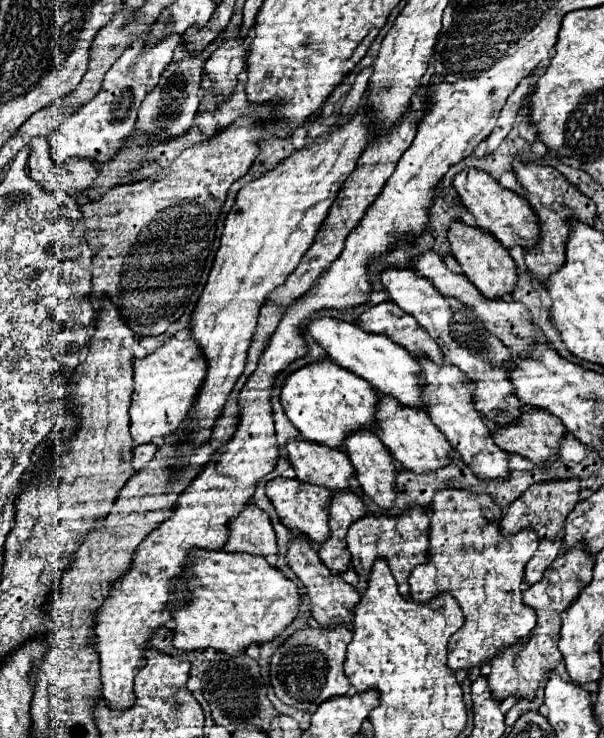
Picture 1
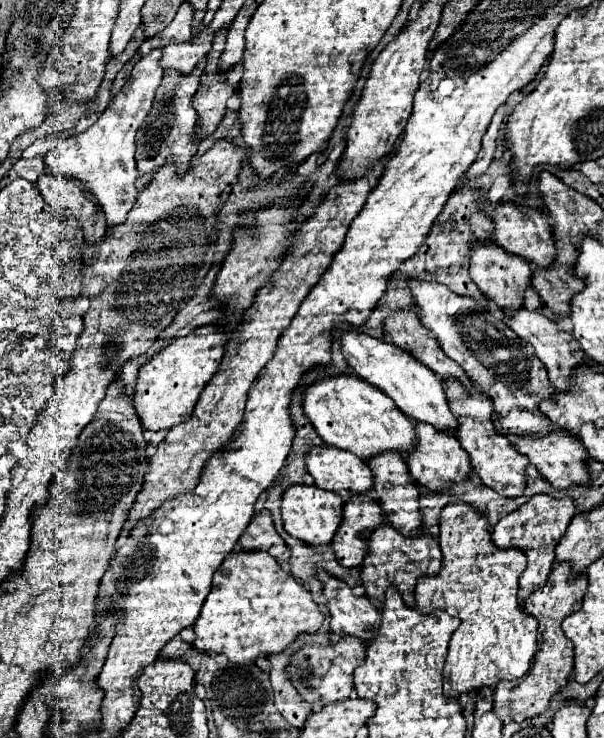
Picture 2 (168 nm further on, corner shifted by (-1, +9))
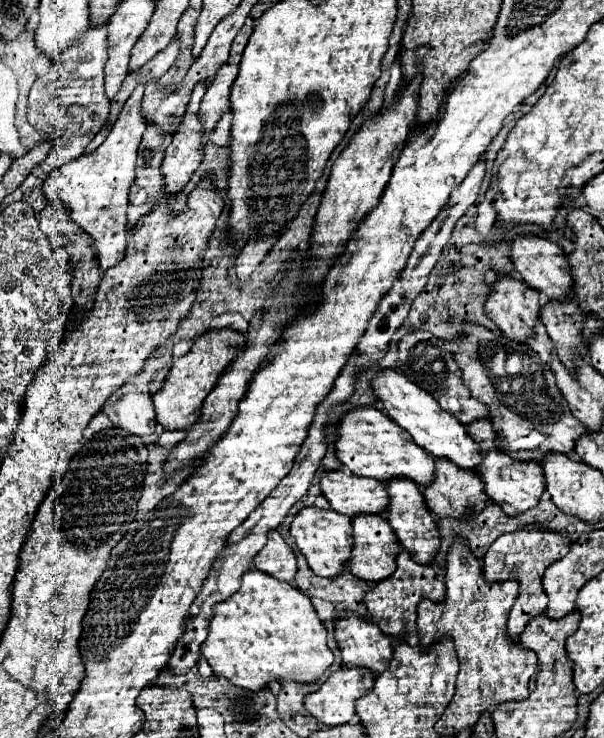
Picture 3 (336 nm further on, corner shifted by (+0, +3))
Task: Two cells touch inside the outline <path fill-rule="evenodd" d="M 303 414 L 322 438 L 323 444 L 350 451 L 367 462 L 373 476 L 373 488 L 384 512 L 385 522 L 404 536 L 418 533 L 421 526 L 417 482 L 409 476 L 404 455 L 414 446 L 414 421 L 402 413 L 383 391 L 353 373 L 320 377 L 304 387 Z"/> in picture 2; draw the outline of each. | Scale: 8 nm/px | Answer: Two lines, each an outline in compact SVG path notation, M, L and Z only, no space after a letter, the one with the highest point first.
M337 373L320 377L304 387L303 414L322 438L323 444L350 451L367 462L383 451L399 451L404 455L414 446L414 421L402 413L383 391L353 373Z
M383 451L383 454L374 455L367 461L373 476L373 488L378 495L378 503L384 512L385 522L392 525L393 529L404 536L418 533L421 526L421 515L419 512L419 497L417 482L409 476L408 465L404 454L399 451Z

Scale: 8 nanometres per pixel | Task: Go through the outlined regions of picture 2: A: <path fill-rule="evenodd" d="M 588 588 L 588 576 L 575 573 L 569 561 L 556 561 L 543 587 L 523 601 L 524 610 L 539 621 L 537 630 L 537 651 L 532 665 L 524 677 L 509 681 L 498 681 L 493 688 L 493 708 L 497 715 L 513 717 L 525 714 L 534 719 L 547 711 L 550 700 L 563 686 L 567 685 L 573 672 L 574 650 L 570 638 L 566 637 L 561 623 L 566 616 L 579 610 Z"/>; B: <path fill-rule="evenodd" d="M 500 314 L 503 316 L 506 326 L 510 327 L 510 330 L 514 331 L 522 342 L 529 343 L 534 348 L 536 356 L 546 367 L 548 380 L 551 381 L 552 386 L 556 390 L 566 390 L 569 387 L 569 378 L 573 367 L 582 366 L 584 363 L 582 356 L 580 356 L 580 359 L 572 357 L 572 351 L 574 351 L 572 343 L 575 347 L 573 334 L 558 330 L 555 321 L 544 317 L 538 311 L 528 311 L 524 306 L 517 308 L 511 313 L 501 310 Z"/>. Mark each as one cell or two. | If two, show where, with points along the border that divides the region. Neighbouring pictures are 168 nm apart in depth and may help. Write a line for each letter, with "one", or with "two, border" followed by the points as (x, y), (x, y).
A: one
B: one

